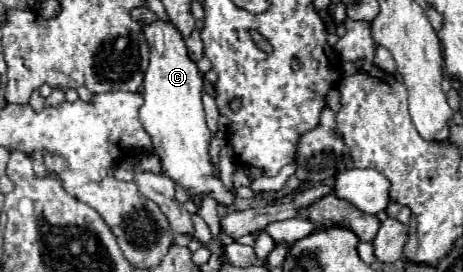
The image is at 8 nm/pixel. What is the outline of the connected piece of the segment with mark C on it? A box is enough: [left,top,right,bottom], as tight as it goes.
[140,22,234,206]

